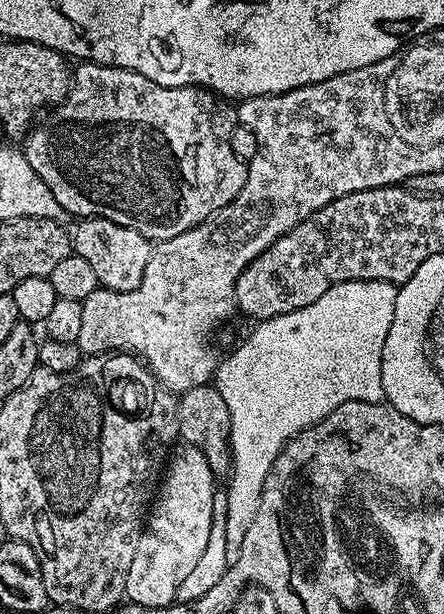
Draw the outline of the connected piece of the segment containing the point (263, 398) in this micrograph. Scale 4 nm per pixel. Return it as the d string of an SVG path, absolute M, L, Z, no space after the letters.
M356 279L335 285L319 297L319 301L311 301L303 309L295 309L295 313L280 315L274 319L266 319L258 322L257 327L229 356L218 362L215 372L215 386L219 397L223 397L223 405L227 405L229 414L229 450L231 452L231 474L227 482L227 561L234 563L239 561L239 552L243 549L243 537L247 537L247 529L251 529L251 521L255 521L255 513L259 513L259 501L263 493L263 485L267 481L267 473L271 473L271 465L275 465L275 457L285 447L290 439L295 438L299 432L307 430L314 423L327 417L339 405L347 401L367 401L368 403L380 403L381 393L381 358L383 357L383 341L387 341L387 329L391 329L391 317L395 313L395 301L397 300L397 287L384 281L374 279Z

